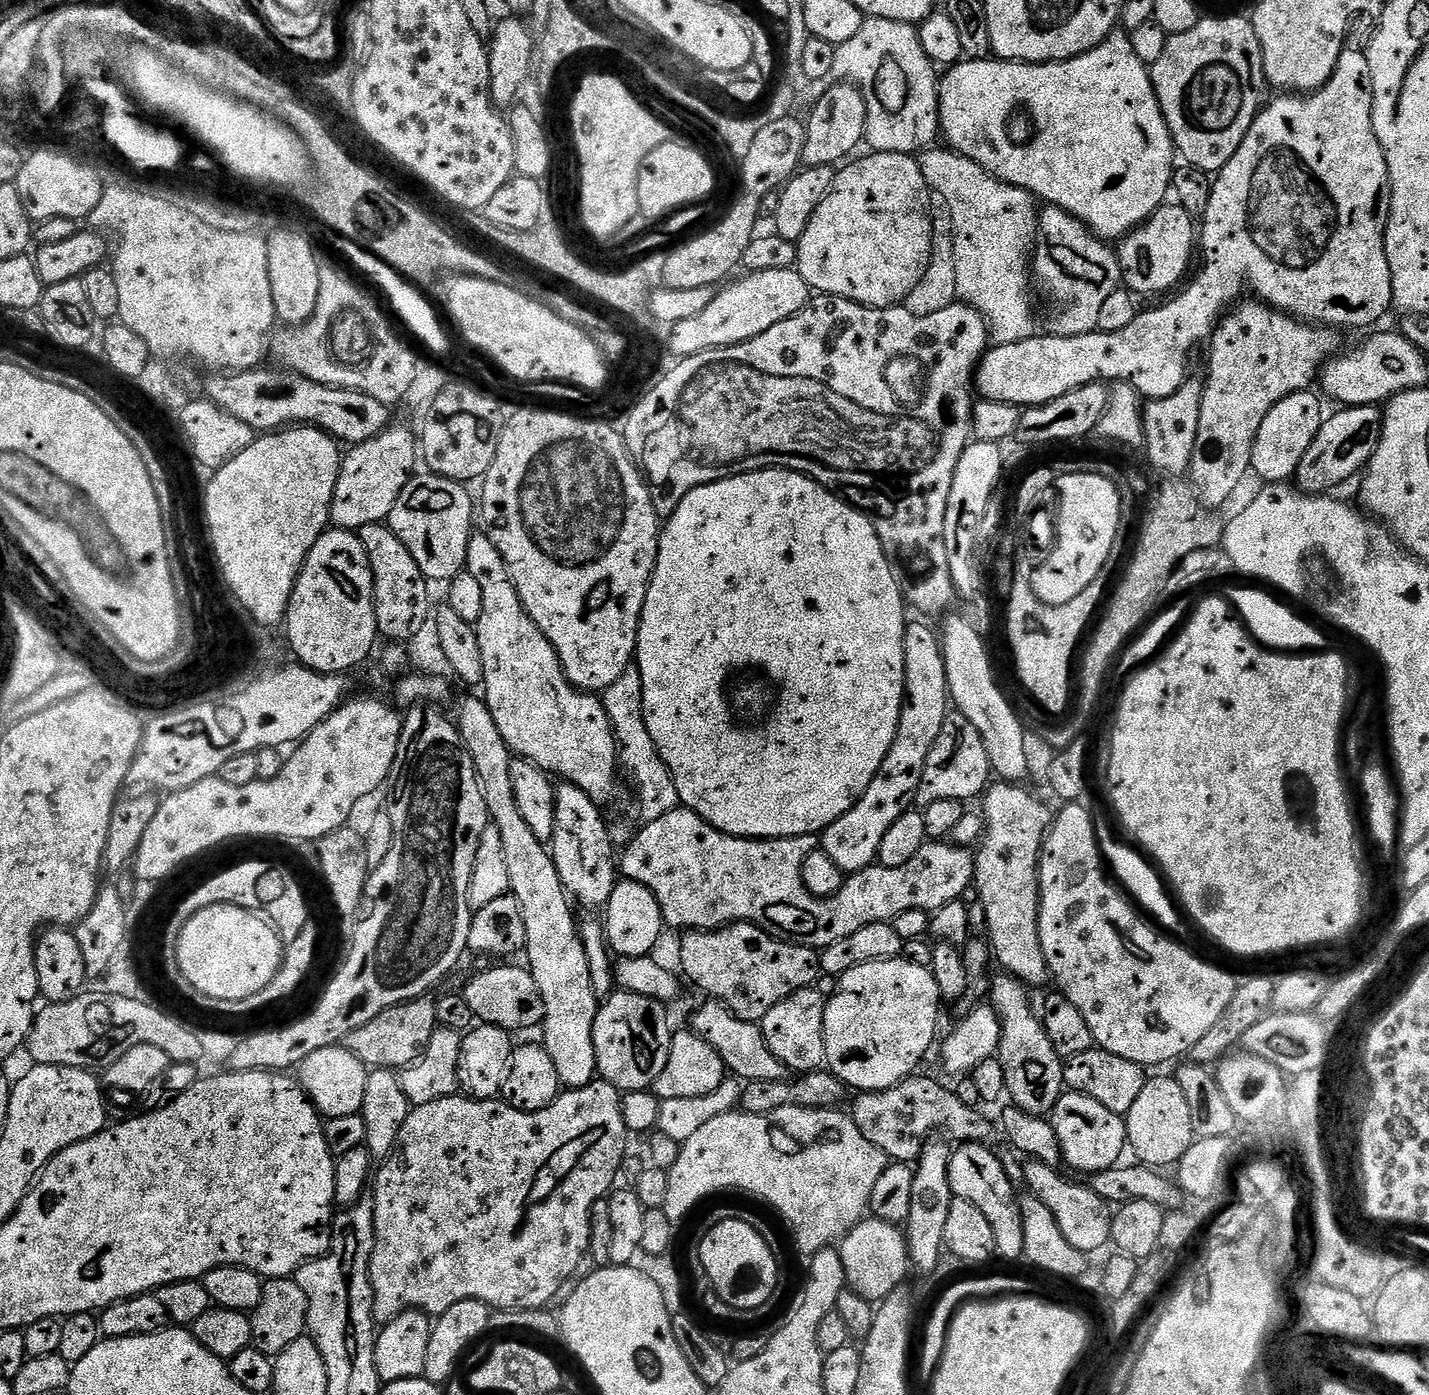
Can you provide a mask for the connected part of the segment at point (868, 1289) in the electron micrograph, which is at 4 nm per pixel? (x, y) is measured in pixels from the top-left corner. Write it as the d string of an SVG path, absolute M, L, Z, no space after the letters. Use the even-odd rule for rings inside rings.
M875 1218L861 1220L838 1244L842 1266L846 1266L847 1287L867 1300L885 1300L895 1288L905 1283L904 1279L910 1273L908 1249L907 1235L897 1225Z

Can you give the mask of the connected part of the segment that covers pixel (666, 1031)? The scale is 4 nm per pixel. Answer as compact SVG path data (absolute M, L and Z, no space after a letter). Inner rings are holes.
M616 990L605 1004L603 1001L597 1007L592 1027L596 1071L621 1094L647 1092L658 1074L662 1074L666 1058L670 1058L670 1042L674 1031L673 1025L668 1025L668 1011L657 1000L623 990Z

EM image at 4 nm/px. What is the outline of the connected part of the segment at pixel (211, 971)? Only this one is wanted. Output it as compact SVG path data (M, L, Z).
M206 906L206 910L198 910L198 914L194 914L179 928L177 936L180 937L174 945L176 963L185 978L191 982L193 989L202 994L210 994L210 998L237 1000L250 998L258 994L258 990L266 990L266 986L270 986L270 978L278 974L284 960L286 944L280 939L276 929L263 916L238 906Z

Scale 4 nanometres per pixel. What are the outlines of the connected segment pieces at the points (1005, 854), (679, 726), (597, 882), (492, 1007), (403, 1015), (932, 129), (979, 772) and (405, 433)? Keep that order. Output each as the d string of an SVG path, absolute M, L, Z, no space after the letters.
M996 782L983 793L984 834L975 849L976 878L974 892L980 895L980 908L984 911L984 924L988 927L987 943L991 955L1001 964L1003 971L1020 980L1029 989L1040 988L1049 983L1050 973L1046 954L1040 941L1040 851L1044 837L1052 827L1053 809L1048 809L1038 797L1016 782Z
M764 468L760 472L747 472L741 476L731 476L706 486L698 486L698 490L690 490L682 502L678 502L678 510L667 517L660 534L660 549L656 559L656 569L646 594L646 602L640 615L640 629L636 639L636 655L634 667L642 674L642 710L646 730L650 730L650 738L654 738L654 746L666 762L670 774L674 778L674 786L678 790L680 804L689 808L694 814L701 816L710 826L728 836L744 836L748 840L780 840L784 836L816 836L829 828L846 810L850 810L866 794L866 786L874 782L874 774L882 766L886 754L890 754L890 746L894 746L894 734L898 734L898 722L904 705L904 679L906 678L906 654L904 653L904 617L906 601L898 579L897 569L893 561L884 553L882 542L874 530L872 520L865 513L853 508L847 500L824 488L817 480L811 480L801 472L791 472L785 468Z
M556 784L554 834L550 841L552 861L569 897L574 898L577 905L597 910L607 905L618 883L618 848L612 841L610 824L600 812L603 812L601 805L595 804L586 790L578 790L573 784Z
M527 967L520 968L488 968L480 972L465 988L462 994L470 1006L473 1017L481 1025L493 1024L516 1034L519 1028L532 1028L544 1023L544 1003L542 994L534 982Z
M431 995L419 996L417 1000L408 1000L405 1004L382 1010L378 1018L370 1018L366 1026L354 1030L348 1035L346 1047L367 1064L369 1069L391 1068L399 1070L415 1064L424 1053L424 1047L436 1033L436 1000Z
M865 19L862 30L858 30L858 34L850 38L850 42L836 45L834 67L830 69L828 80L847 82L860 89L862 98L866 102L864 139L871 151L911 156L937 143L941 135L938 68L926 54L926 50L922 50L917 25L893 20Z
M955 710L949 711L946 722L942 722L942 730L938 733L938 739L934 741L934 746L930 746L926 766L922 766L922 782L918 782L916 804L921 809L928 810L931 804L936 804L939 800L972 800L976 795L977 799L989 787L988 776L992 775L990 758L986 758L986 746L982 746L982 734L978 734L978 730L974 730L970 718L966 718Z
M397 422L369 441L351 445L340 461L340 473L330 506L331 527L359 530L362 526L385 523L390 510L394 510L394 502L398 502L398 494L417 471L416 464L418 468L417 433Z

